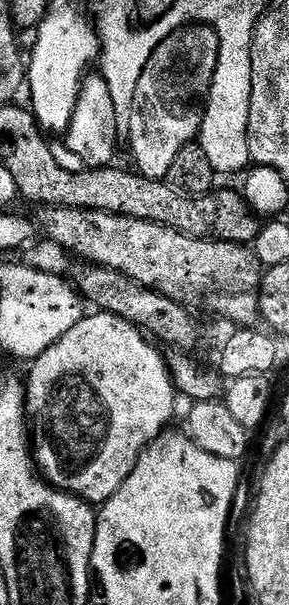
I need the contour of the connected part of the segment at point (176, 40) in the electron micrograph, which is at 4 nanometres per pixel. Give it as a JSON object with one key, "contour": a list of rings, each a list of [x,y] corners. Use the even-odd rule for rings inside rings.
{"contour":[[[190,23],[186,27],[177,28],[173,34],[166,36],[160,46],[156,46],[154,52],[150,53],[148,62],[144,66],[144,72],[140,74],[140,82],[136,82],[136,94],[134,95],[134,109],[130,112],[130,123],[128,131],[130,131],[130,152],[134,155],[133,167],[139,176],[144,178],[152,178],[153,180],[165,180],[168,169],[172,166],[172,162],[176,158],[176,154],[180,154],[180,150],[184,150],[184,146],[195,143],[199,139],[202,131],[202,114],[204,111],[204,101],[206,93],[210,91],[210,83],[214,77],[214,70],[218,65],[218,36],[213,29],[205,23]]]}

